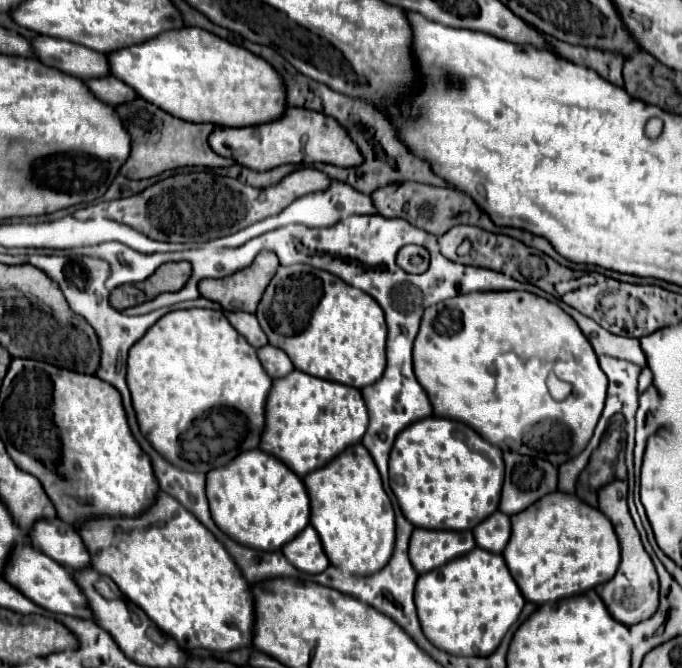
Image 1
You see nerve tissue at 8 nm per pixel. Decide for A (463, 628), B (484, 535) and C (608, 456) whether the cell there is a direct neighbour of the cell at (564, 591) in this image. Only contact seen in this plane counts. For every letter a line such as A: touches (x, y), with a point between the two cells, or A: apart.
A: touches (511, 575)
B: touches (510, 534)
C: touches (585, 501)

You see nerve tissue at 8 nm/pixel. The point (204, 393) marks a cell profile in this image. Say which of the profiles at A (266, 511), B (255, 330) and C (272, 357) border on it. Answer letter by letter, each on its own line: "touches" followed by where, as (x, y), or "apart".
A: touches (231, 459)
B: touches (239, 331)
C: touches (262, 365)

